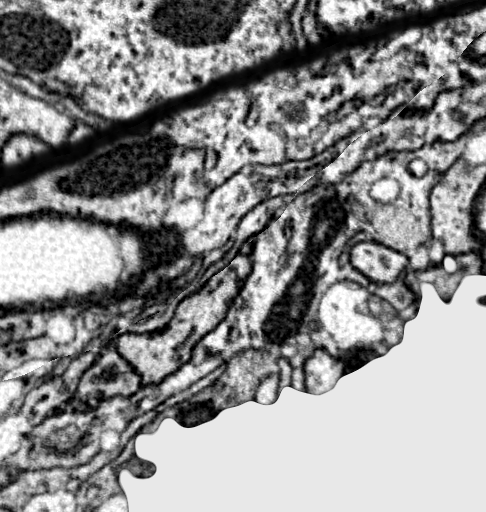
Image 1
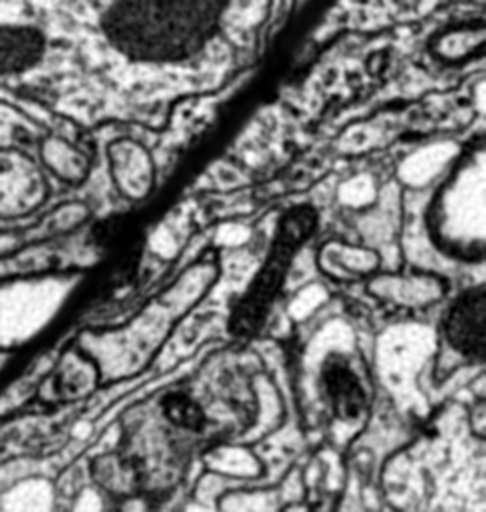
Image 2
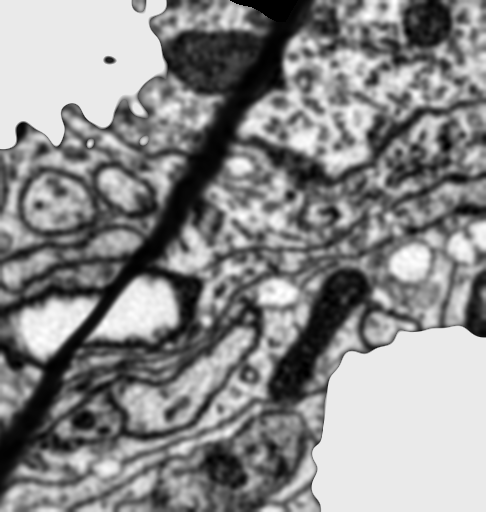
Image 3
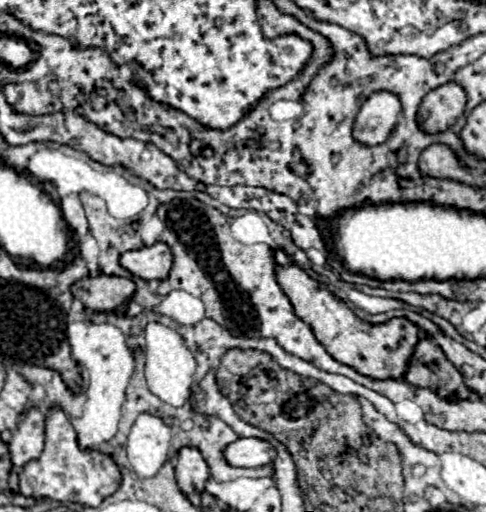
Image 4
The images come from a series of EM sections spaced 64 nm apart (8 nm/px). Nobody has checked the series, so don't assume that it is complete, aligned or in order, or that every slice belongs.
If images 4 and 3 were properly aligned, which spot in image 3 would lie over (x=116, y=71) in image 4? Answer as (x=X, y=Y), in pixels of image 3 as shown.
(x=412, y=140)

